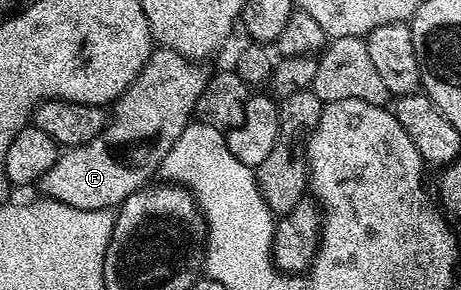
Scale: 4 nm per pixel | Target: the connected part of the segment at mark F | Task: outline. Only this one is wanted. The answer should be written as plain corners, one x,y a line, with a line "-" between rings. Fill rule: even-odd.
155,48
134,82
125,89
117,101
113,102
112,112
103,129
88,143
67,148
59,156
58,162
44,174
40,182
41,196
81,209
113,210
145,186
151,180
149,177
159,170
164,155
174,146
176,139
180,139
186,126
191,124
196,101
208,80
208,73
202,68
201,64
176,51

